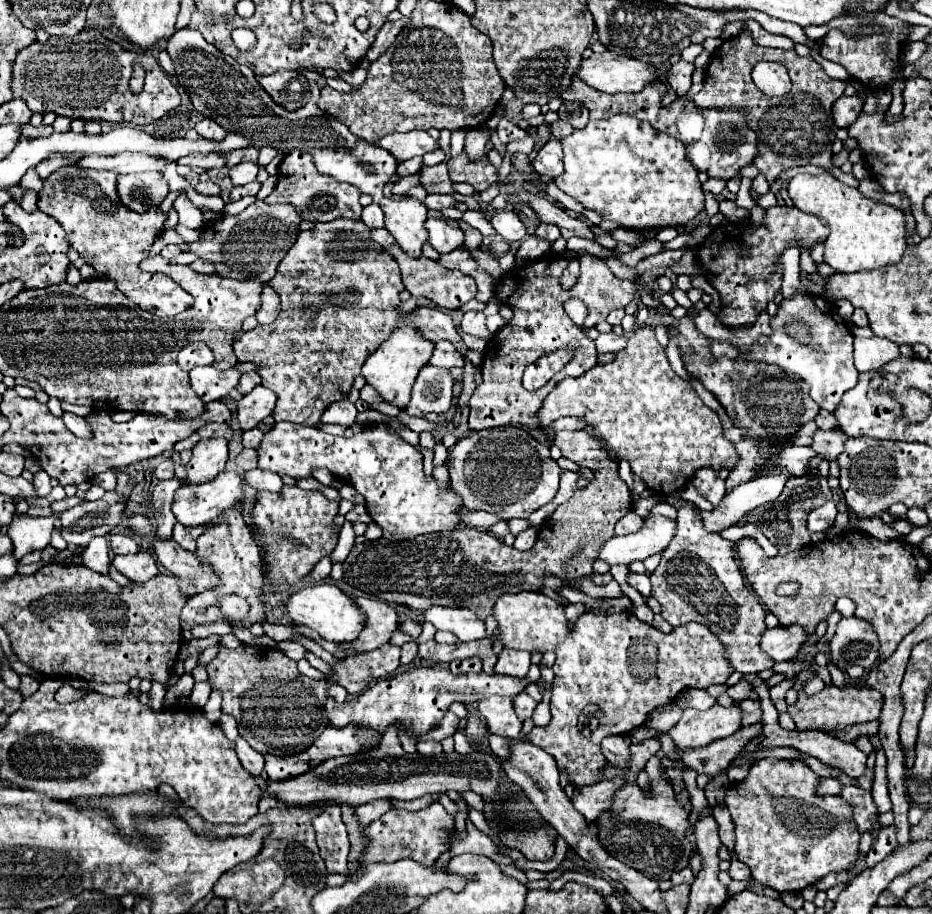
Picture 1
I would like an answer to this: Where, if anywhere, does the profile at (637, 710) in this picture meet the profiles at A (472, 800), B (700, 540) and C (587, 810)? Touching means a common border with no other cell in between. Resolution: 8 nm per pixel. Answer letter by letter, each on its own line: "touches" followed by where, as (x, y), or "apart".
A: apart
B: touches (714, 635)
C: touches (589, 784)

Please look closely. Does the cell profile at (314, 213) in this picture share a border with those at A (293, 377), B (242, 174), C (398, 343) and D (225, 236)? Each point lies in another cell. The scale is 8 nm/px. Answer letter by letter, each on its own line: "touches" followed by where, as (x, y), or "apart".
A: touches (336, 219)
B: apart
C: apart
D: touches (287, 204)

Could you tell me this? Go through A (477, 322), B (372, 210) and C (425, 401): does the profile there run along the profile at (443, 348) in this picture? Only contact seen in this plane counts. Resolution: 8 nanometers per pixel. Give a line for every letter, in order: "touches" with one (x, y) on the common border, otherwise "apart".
A: apart
B: apart
C: touches (438, 366)

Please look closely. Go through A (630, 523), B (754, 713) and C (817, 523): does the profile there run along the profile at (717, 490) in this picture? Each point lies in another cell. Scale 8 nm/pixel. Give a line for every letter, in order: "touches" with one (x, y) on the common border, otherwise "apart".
A: apart
B: apart
C: apart

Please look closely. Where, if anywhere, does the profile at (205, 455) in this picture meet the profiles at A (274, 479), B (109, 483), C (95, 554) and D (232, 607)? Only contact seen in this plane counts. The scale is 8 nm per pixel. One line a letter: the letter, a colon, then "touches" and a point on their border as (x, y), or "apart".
A: apart
B: apart
C: apart
D: apart

